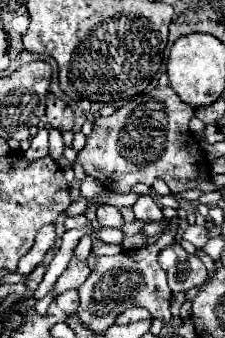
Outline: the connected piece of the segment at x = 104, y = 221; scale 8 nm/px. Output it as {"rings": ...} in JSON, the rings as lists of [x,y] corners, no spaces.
{"rings":[[[108,204],[98,206],[98,214],[96,214],[96,216],[98,216],[100,226],[122,228],[122,224],[124,224],[124,220],[122,220],[122,216],[120,216],[120,212],[118,212],[116,206],[108,206]]]}

